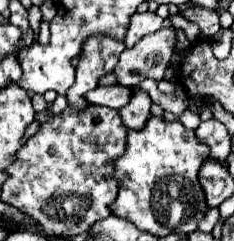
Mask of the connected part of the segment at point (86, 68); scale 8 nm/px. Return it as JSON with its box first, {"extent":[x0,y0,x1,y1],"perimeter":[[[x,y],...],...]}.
{"extent":[66,35,126,111],"perimeter":[[[94,35],[90,37],[90,41],[86,41],[80,55],[80,63],[76,67],[76,83],[66,93],[72,109],[82,111],[90,105],[84,97],[86,91],[96,89],[104,73],[114,71],[118,55],[124,51],[124,47],[126,45],[122,41],[116,41],[114,37],[106,35]]]}

